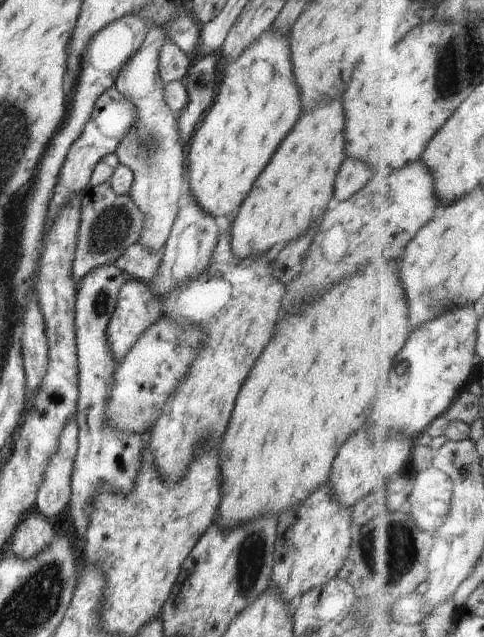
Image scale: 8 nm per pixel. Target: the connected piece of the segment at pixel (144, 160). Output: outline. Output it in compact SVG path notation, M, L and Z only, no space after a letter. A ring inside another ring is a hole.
M150 25L147 27L146 38L138 52L122 67L115 81L117 91L120 91L134 107L136 107L136 121L118 145L115 155L118 157L121 165L126 165L132 173L134 179L128 195L134 201L134 205L142 211L142 233L138 243L142 243L148 251L161 251L170 236L170 231L176 215L179 211L180 195L182 195L182 177L184 177L184 147L180 143L180 131L178 131L178 114L172 113L164 101L164 83L158 75L158 55L161 48L169 42L170 37L164 33L162 27Z

